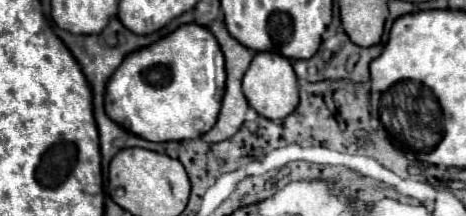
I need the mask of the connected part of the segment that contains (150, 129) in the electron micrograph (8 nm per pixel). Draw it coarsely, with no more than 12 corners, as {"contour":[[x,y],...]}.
{"contour":[[183,25],[125,57],[105,113],[147,141],[215,125],[225,59]]}

